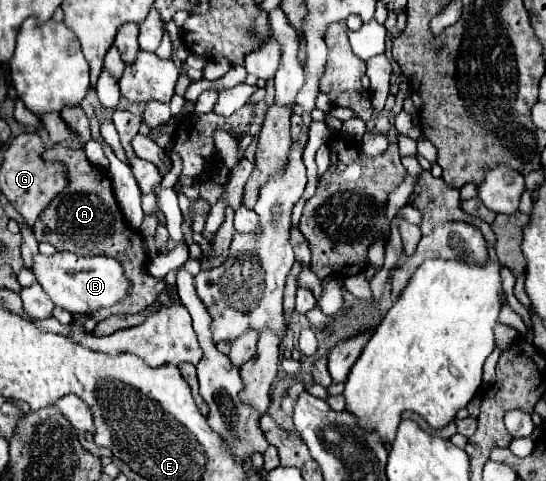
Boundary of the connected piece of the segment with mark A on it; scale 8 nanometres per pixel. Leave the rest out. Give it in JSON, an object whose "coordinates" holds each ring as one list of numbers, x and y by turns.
{"coordinates":[[56,145,52,149,46,150,41,155,45,161,63,161,69,167,69,185,67,189,51,201,51,205,43,211,43,215,39,215,33,231,37,241,45,241,51,243,57,251,71,251,75,255,109,255,115,257,117,261,121,261,121,265,125,267,127,279,131,279,131,297,123,299,121,303,109,307,109,309,99,309,95,315,95,321,105,319,107,315,113,313,139,313,143,311,143,307,151,305,153,299,159,297,159,291,163,291,165,283,161,279,155,279,149,275,147,271,147,253,143,251,143,235,141,231,133,229,115,199,113,187,111,187,111,179,101,171,101,167,93,165,87,161,85,151,73,151,73,149,65,149,61,145]]}

